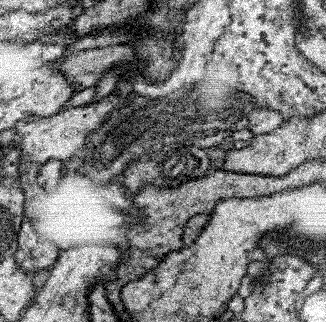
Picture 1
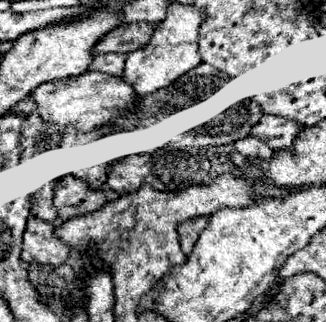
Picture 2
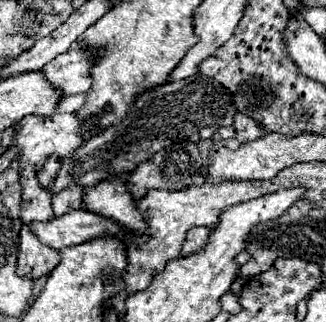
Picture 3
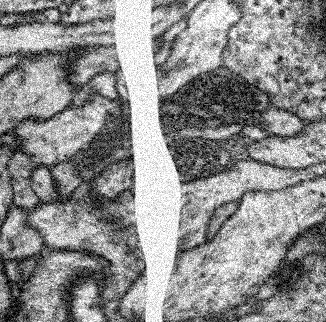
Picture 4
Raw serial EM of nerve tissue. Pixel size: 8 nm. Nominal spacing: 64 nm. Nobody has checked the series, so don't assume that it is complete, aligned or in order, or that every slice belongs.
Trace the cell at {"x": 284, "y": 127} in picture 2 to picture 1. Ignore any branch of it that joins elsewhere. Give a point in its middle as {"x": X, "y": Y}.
{"x": 261, "y": 122}

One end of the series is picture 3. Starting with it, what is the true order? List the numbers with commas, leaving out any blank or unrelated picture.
3, 1, 4, 2

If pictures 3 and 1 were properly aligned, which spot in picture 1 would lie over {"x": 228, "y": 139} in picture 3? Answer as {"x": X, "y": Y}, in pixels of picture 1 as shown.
{"x": 238, "y": 142}

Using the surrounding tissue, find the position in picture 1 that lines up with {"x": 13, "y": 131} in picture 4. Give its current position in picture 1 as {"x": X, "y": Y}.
{"x": 27, "y": 121}

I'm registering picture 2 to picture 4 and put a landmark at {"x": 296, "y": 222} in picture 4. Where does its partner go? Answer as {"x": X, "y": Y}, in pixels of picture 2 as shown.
{"x": 279, "y": 242}

